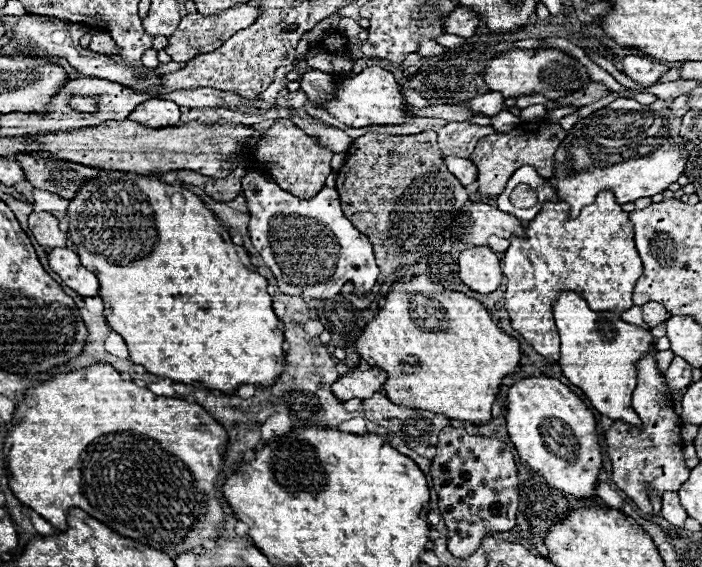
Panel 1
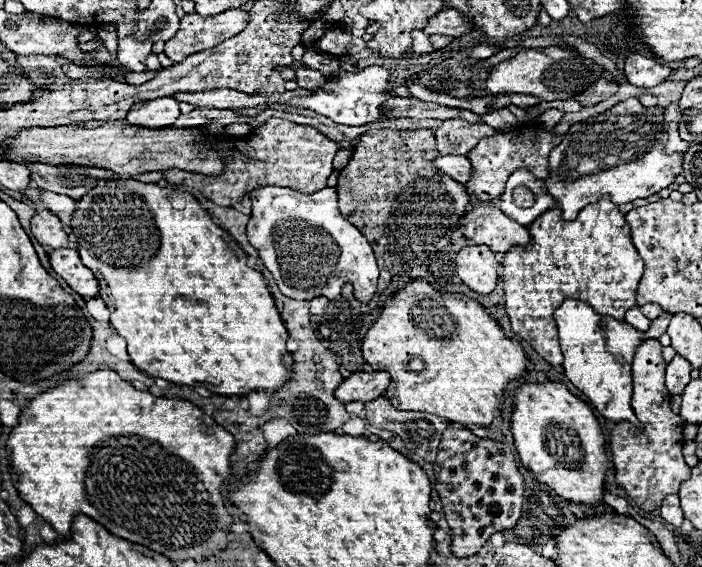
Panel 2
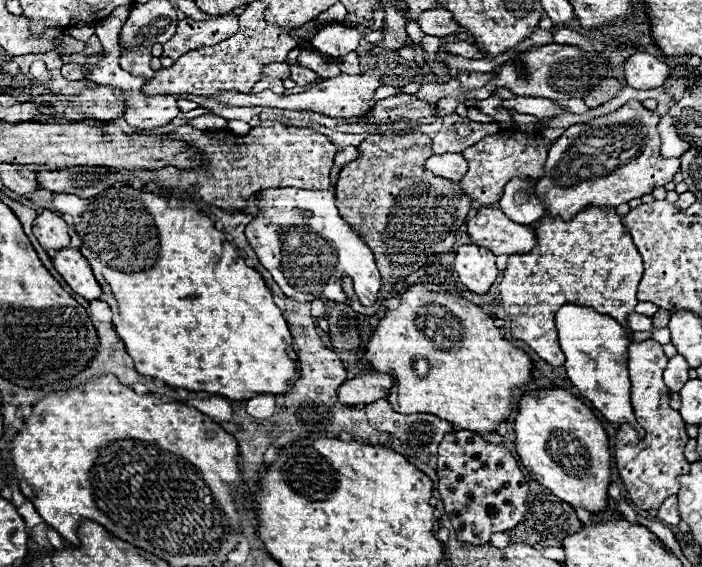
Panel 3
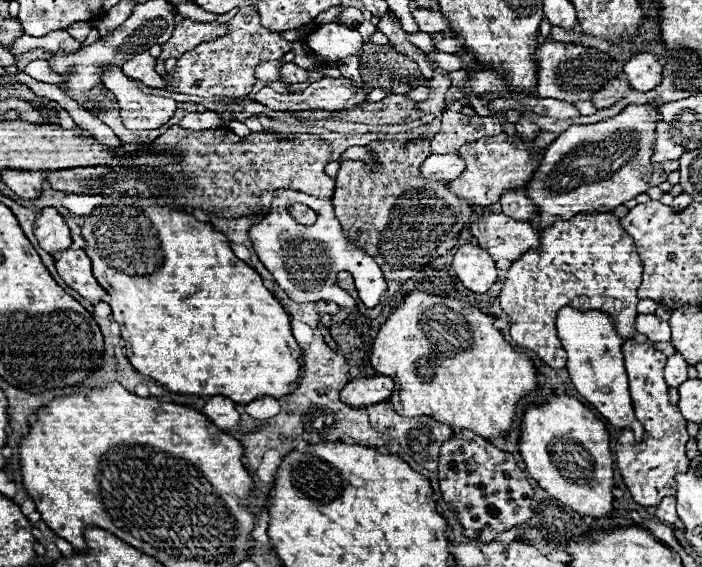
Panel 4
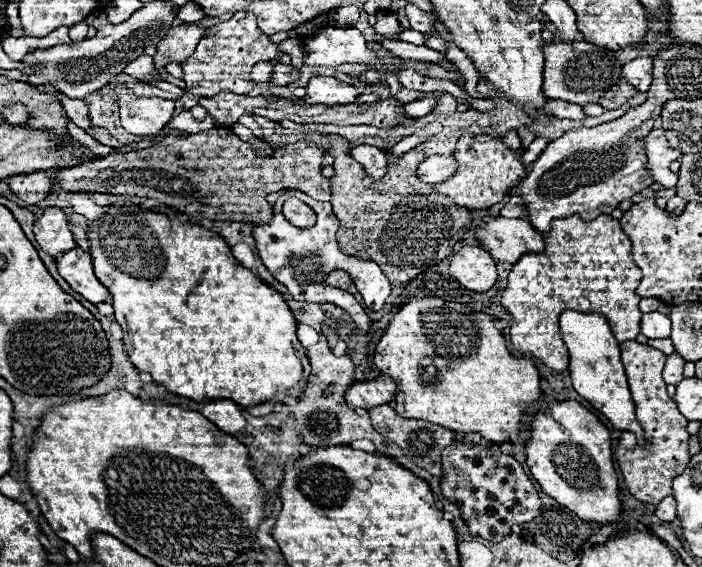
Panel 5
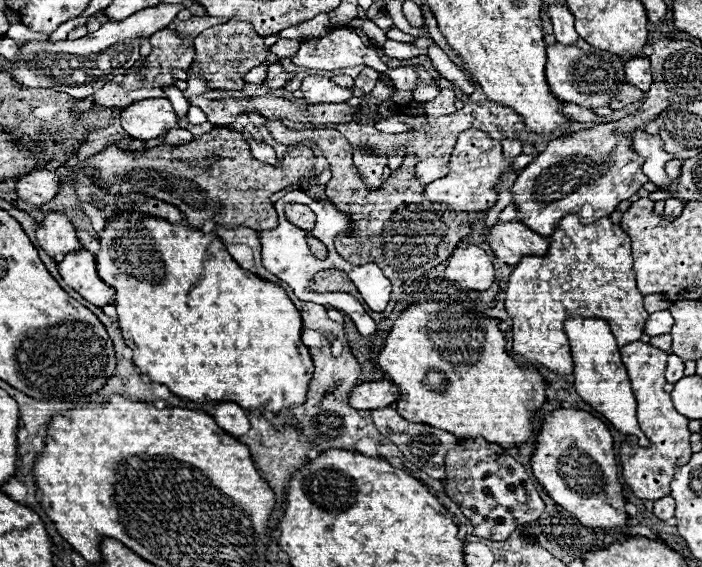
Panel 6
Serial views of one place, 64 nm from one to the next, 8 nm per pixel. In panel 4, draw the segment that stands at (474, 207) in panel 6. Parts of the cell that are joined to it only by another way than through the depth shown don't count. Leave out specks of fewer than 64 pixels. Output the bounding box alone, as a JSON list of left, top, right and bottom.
[450,132,544,206]

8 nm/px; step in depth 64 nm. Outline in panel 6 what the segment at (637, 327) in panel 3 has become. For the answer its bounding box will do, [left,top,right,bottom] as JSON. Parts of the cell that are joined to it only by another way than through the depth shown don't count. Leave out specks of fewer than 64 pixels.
[644,310,672,338]

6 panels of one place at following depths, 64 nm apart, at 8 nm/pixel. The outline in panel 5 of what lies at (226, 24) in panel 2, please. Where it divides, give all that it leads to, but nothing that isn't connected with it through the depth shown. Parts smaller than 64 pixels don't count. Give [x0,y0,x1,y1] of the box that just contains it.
[154,22,208,68]

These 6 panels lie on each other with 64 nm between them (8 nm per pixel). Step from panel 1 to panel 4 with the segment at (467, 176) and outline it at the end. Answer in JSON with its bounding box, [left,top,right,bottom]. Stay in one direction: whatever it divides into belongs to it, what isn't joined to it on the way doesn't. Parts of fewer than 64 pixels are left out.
[420,152,464,182]

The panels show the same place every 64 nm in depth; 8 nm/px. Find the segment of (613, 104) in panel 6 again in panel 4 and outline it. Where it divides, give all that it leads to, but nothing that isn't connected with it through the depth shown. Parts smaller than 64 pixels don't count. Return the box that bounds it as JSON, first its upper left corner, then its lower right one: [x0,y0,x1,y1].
[590,80,630,108]

